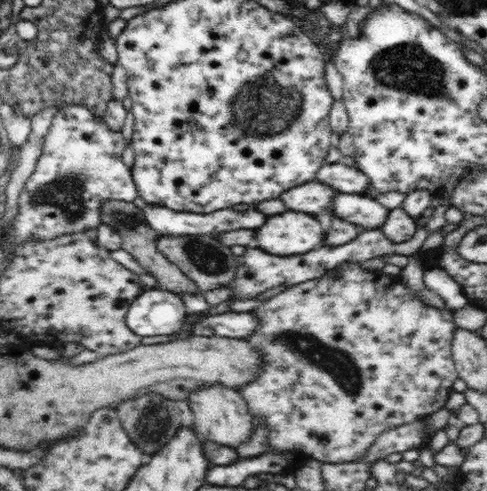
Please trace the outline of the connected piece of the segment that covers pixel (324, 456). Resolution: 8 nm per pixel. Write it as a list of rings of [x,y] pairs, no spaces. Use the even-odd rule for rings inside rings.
[[[342,262],[340,266],[328,270],[324,276],[296,284],[286,288],[274,297],[263,301],[263,303],[251,311],[254,317],[260,319],[260,326],[246,336],[249,344],[256,344],[260,355],[264,356],[264,372],[262,376],[244,386],[240,390],[240,396],[244,396],[244,402],[248,402],[248,409],[254,417],[254,424],[265,423],[269,432],[269,444],[276,451],[299,451],[304,452],[307,457],[314,458],[320,462],[348,462],[358,460],[370,448],[370,445],[385,430],[399,427],[418,421],[433,412],[438,412],[446,406],[446,400],[453,391],[452,384],[459,376],[452,356],[452,339],[457,324],[454,322],[453,313],[450,310],[438,309],[426,301],[422,301],[418,295],[414,295],[402,280],[400,275],[387,275],[382,271],[365,271],[358,262]],[[335,271],[341,272],[340,277],[332,279],[330,274]]]

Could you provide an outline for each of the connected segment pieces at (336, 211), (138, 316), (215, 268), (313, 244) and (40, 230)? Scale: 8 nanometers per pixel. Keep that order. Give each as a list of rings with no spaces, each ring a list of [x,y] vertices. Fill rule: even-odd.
[[[336,192],[333,203],[333,215],[349,223],[362,226],[365,230],[382,229],[389,210],[379,204],[376,199],[360,194],[344,194]]]
[[[145,288],[126,312],[128,328],[138,336],[168,336],[180,330],[188,310],[182,296],[160,288]]]
[[[212,234],[208,236],[182,235],[175,237],[159,235],[155,246],[170,262],[180,268],[202,293],[227,285],[235,277],[238,268],[230,248],[222,246],[220,241],[216,241],[212,237]]]
[[[290,211],[284,216],[268,216],[266,222],[258,232],[256,232],[256,242],[260,249],[278,256],[290,256],[292,254],[306,254],[310,250],[322,247],[324,242],[324,227],[318,220],[305,213]]]
[[[88,107],[60,108],[46,134],[36,168],[20,192],[19,208],[5,232],[8,242],[15,248],[26,240],[52,240],[64,234],[85,233],[102,223],[100,211],[104,202],[136,200],[138,189],[131,170],[122,161],[125,146],[122,132],[112,132]]]

